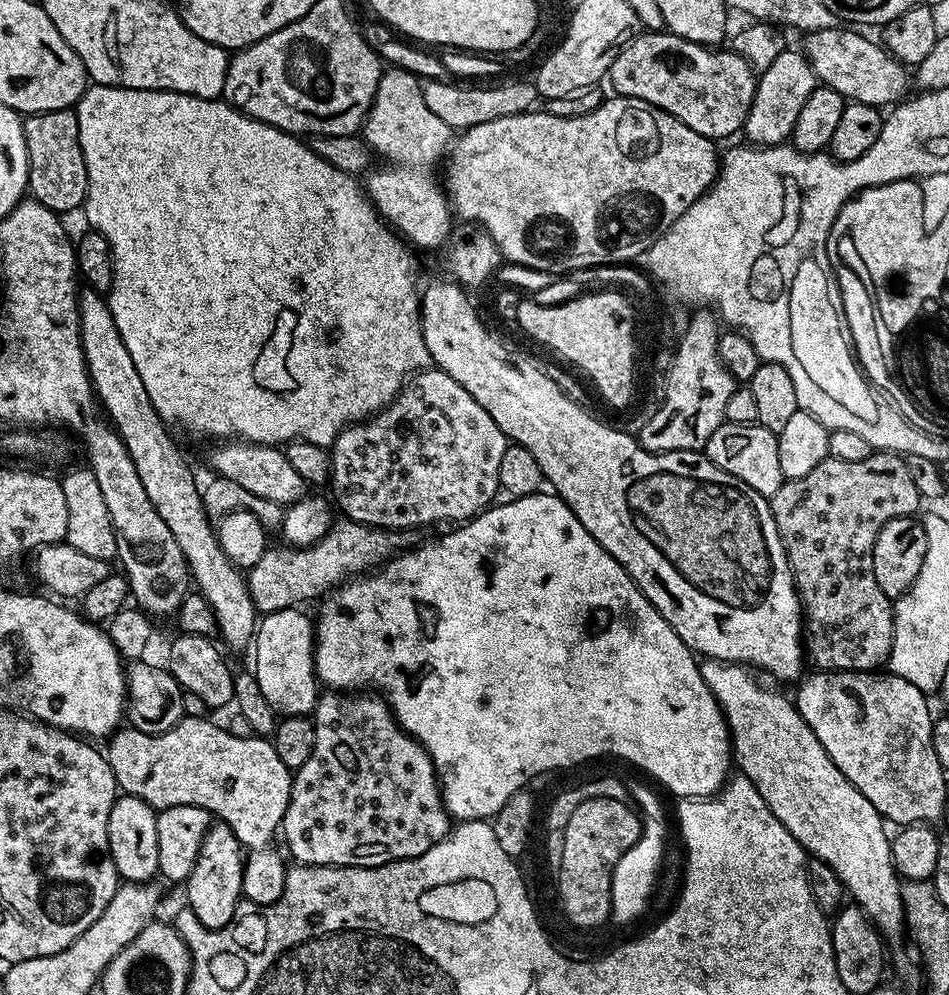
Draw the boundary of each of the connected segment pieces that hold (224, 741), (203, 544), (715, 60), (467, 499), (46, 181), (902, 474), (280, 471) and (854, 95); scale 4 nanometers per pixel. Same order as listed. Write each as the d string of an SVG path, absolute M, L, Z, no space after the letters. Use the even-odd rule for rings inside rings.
M185 716L170 730L162 734L142 734L142 730L131 726L121 727L112 733L107 741L108 765L116 779L116 787L121 793L142 798L157 810L170 806L202 806L219 823L230 826L238 842L247 849L244 861L243 899L250 904L265 906L278 902L284 889L286 864L271 848L272 835L277 835L282 818L288 809L292 793L293 769L278 758L271 739L258 735L235 737L227 727L215 724L204 716Z
M81 291L78 310L82 354L103 415L122 438L154 510L158 510L162 522L170 526L170 534L174 534L178 546L182 546L191 579L216 615L219 639L224 639L232 648L244 648L247 644L249 647L254 640L258 613L248 593L245 573L223 552L213 521L203 506L201 485L196 485L191 466L172 441L169 425L165 424L158 410L154 410L150 394L146 394L146 386L130 359L130 350L126 350L126 342L122 342L122 334L118 334L118 325L114 323L114 314L110 314L107 299L98 292Z
M644 30L621 48L607 79L612 80L613 93L638 98L641 105L660 108L690 130L721 142L743 129L754 102L758 72L733 50L720 51L724 50L678 38L667 30Z
M429 366L411 376L404 382L400 393L396 399L390 401L382 411L377 412L375 416L369 416L367 420L351 424L349 428L344 428L338 434L338 438L330 445L330 455L332 458L332 471L330 473L330 489L336 495L335 507L341 508L343 515L347 519L358 522L359 524L368 524L371 528L387 528L389 530L420 530L423 524L440 524L443 520L456 520L452 522L467 522L476 515L477 512L484 511L497 499L500 492L500 479L498 478L498 466L502 463L502 454L508 449L510 441L508 437L498 430L498 422L438 367Z
M70 108L23 117L28 151L28 192L31 199L57 214L72 212L88 197L88 175L78 138L78 118Z
M873 451L872 455L862 458L862 462L842 462L831 458L818 462L810 474L805 474L803 478L785 480L783 486L770 498L774 522L778 526L778 534L784 543L784 549L788 555L788 561L792 567L792 577L796 583L796 592L800 596L802 611L806 621L806 656L809 661L816 663L815 667L829 672L875 672L883 669L888 662L888 656L892 653L892 643L894 642L894 611L893 601L878 586L874 579L874 542L878 538L878 530L886 526L894 518L902 518L919 513L922 497L918 494L918 486L914 486L913 479L910 478L908 461L905 457L894 452Z
M220 442L217 448L208 452L208 464L215 475L222 479L238 482L243 489L281 506L289 506L306 495L306 485L302 474L290 466L287 451L280 446L249 444L247 442Z
M837 26L830 29L818 29L817 32L807 33L803 38L804 45L802 51L812 64L812 69L817 81L823 87L838 90L838 94L844 96L845 101L854 104L872 104L875 108L883 109L887 106L895 105L905 99L908 84L910 88L910 72L899 60L893 58L892 53L884 47L883 43L867 40L863 36L863 31L853 30L848 26Z

